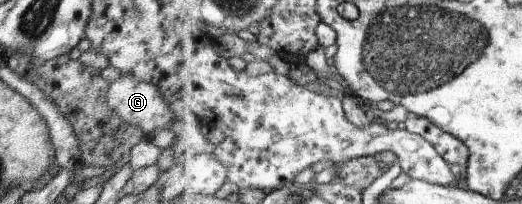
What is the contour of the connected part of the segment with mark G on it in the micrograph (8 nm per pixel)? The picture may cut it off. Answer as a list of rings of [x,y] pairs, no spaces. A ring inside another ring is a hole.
[[[120,75],[106,89],[106,105],[121,117],[123,124],[131,123],[147,133],[161,131],[163,123],[175,119],[170,107],[161,97],[160,91],[152,83],[136,80],[129,75]]]

